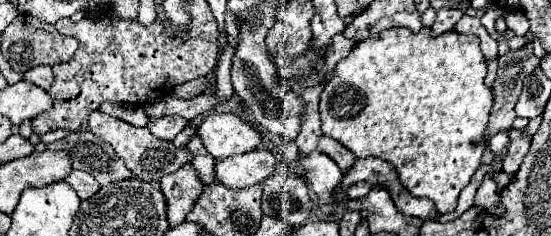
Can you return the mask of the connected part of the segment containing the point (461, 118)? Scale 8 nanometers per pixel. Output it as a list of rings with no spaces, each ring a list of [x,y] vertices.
[[[427,27],[419,29],[417,33],[413,33],[411,29],[387,29],[377,39],[357,43],[357,47],[349,53],[349,57],[345,57],[337,65],[333,79],[329,81],[329,85],[325,85],[325,89],[321,93],[321,107],[319,107],[319,115],[321,115],[321,123],[323,123],[321,129],[327,137],[337,139],[341,145],[345,145],[359,159],[381,157],[381,159],[393,163],[401,183],[409,189],[409,193],[413,197],[427,197],[435,203],[439,213],[453,213],[455,207],[457,207],[457,197],[459,197],[461,189],[469,185],[473,173],[481,167],[481,157],[483,157],[483,151],[487,147],[487,145],[481,145],[481,143],[485,139],[485,129],[487,129],[487,123],[489,123],[493,93],[483,83],[485,75],[487,75],[487,63],[485,63],[481,49],[479,49],[477,37],[473,37],[473,35],[459,35],[457,31],[449,31],[449,33],[435,37],[435,35],[431,35],[431,29],[427,29]]]

